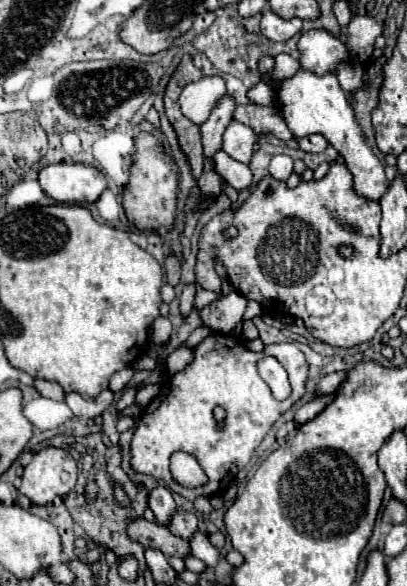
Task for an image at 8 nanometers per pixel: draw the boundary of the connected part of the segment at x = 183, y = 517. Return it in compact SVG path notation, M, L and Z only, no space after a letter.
M176 511L168 529L172 529L172 533L176 533L182 539L192 539L192 535L198 531L198 519L194 513Z

